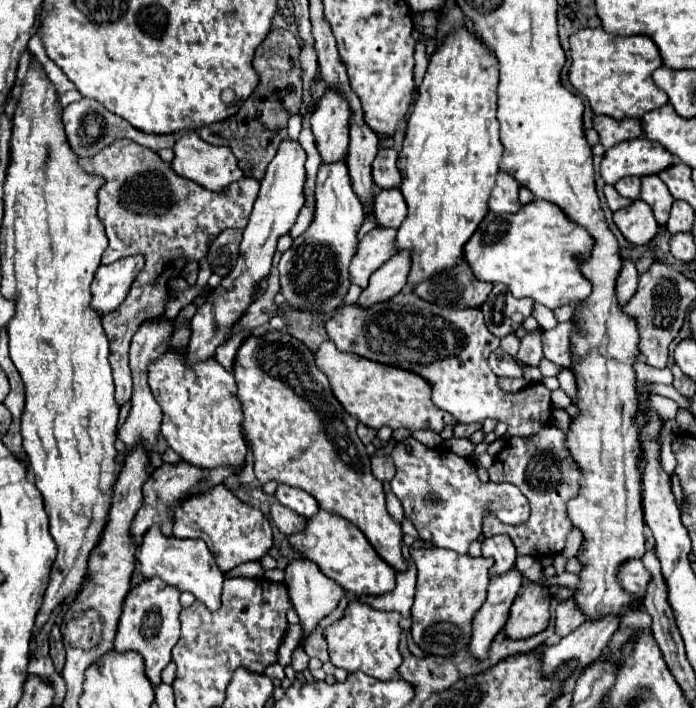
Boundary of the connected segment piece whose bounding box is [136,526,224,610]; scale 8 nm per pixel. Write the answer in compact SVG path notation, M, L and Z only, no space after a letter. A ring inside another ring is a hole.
M152 526L142 538L142 546L138 548L136 558L140 562L142 576L146 576L146 578L158 576L166 584L176 586L180 592L184 592L184 590L192 592L196 596L196 600L200 600L208 606L208 610L220 608L220 592L222 592L224 574L216 566L216 560L212 558L204 540L168 538L160 532L158 526Z

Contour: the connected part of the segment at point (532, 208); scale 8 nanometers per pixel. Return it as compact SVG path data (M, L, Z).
M532 200L516 214L488 212L464 246L464 260L480 282L504 284L516 298L532 298L554 310L588 298L592 286L578 268L578 254L592 250L590 234L570 222L562 210L546 200Z

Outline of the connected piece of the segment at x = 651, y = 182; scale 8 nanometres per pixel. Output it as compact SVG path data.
M644 176L642 178L642 190L640 190L640 200L644 200L652 212L656 222L662 226L668 220L670 208L672 208L672 194L666 190L666 184L658 176Z

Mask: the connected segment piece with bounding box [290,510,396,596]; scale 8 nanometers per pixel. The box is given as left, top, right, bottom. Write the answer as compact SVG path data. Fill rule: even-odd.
M318 510L298 534L290 536L290 548L300 552L302 558L312 560L332 580L354 596L378 596L386 594L396 584L396 572L390 568L370 546L366 536L342 516L334 516L326 510Z

